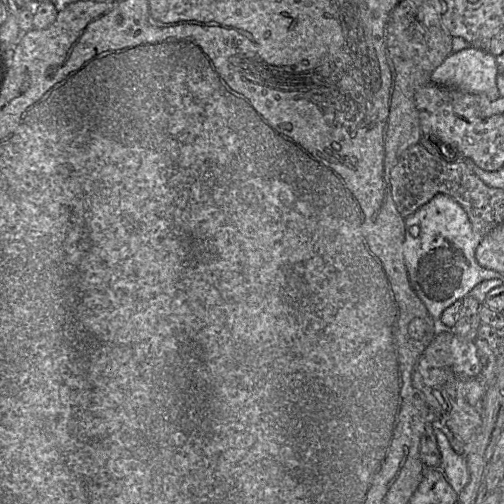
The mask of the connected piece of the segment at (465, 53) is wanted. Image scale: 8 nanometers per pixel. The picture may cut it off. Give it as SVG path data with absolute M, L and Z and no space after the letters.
M474 47L452 52L433 72L432 82L464 92L500 98L497 88L496 56Z

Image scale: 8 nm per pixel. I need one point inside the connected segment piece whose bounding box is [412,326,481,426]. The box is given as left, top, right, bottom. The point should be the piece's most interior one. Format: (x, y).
(447, 352)

